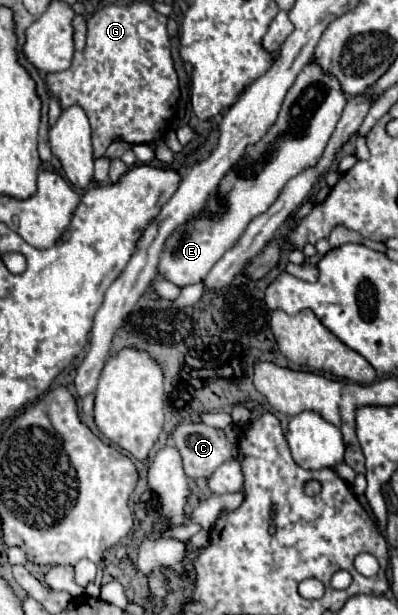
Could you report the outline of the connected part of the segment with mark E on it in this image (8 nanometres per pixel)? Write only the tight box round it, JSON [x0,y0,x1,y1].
[159,64,347,286]

